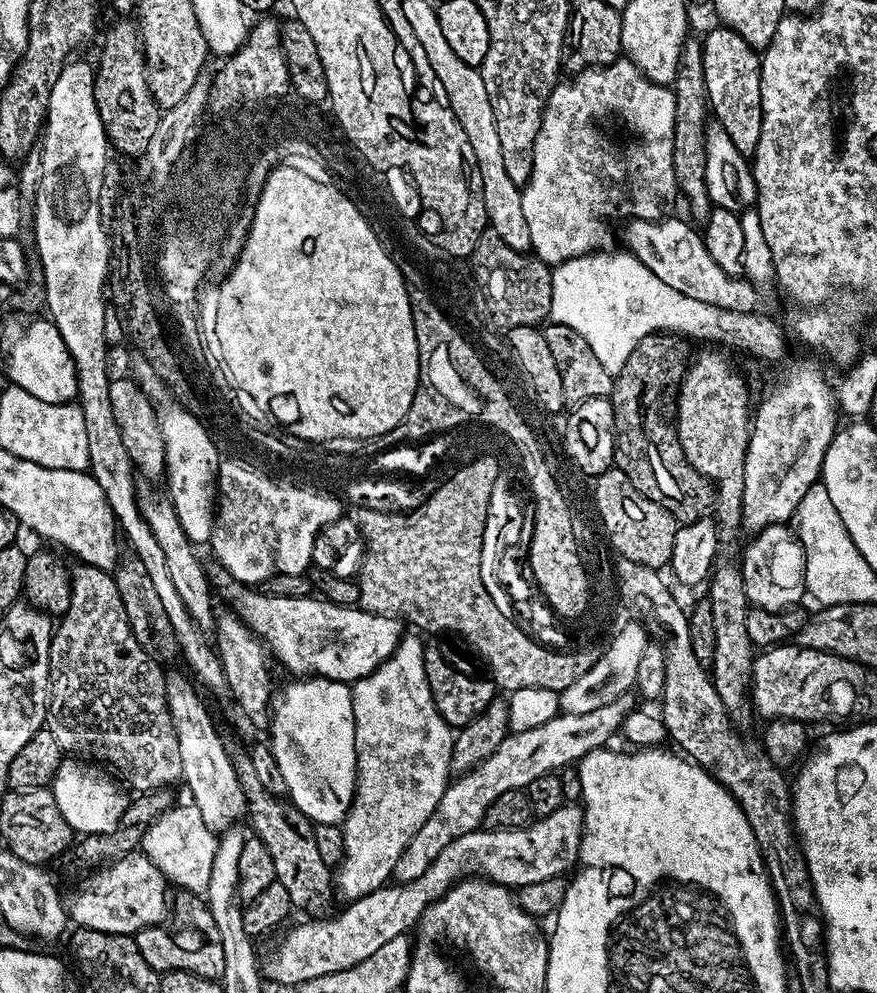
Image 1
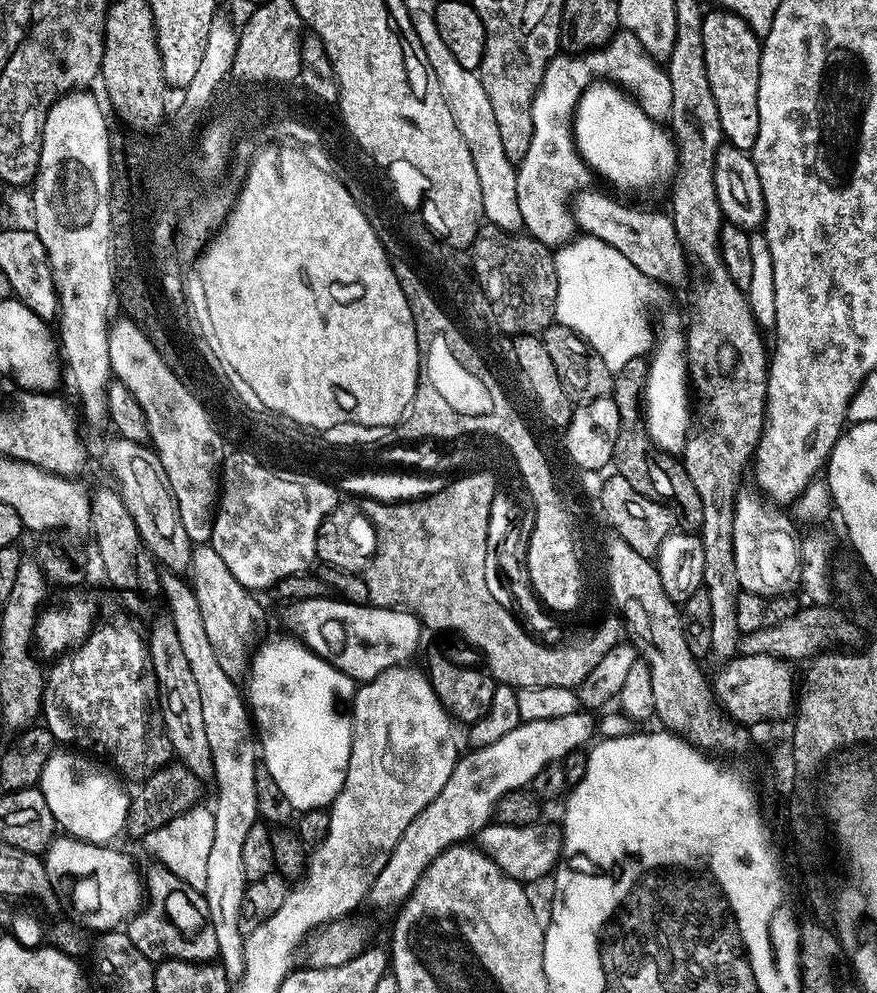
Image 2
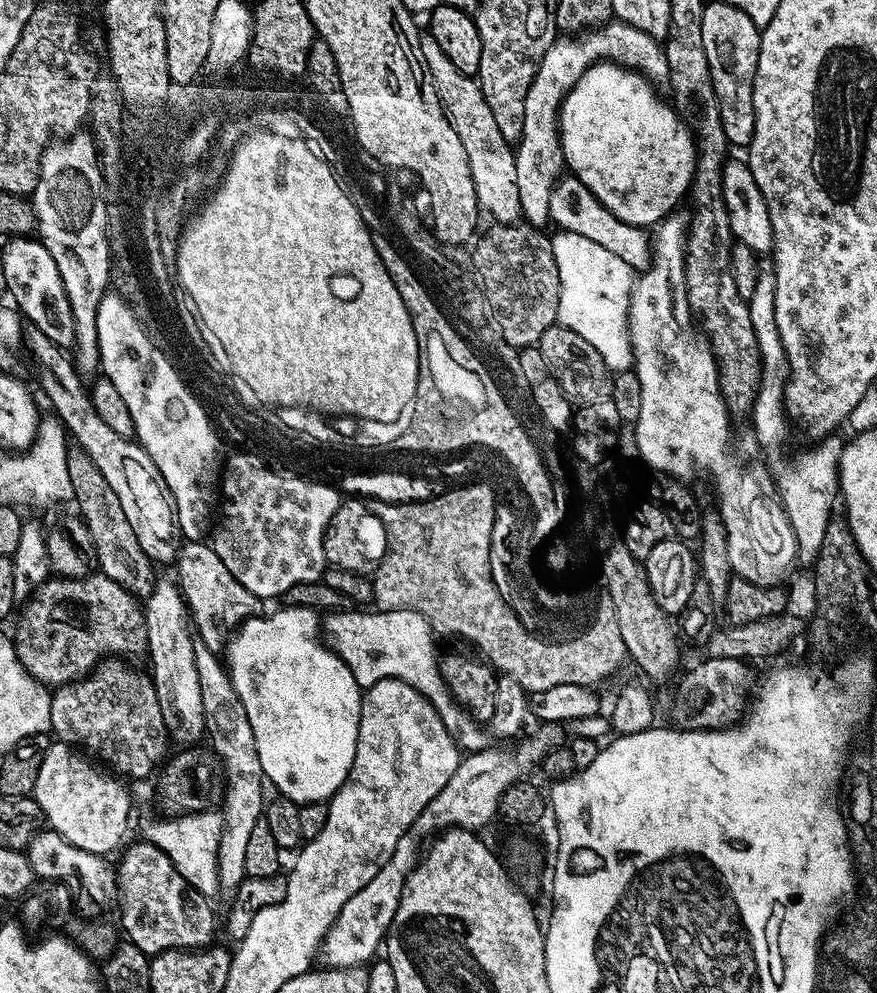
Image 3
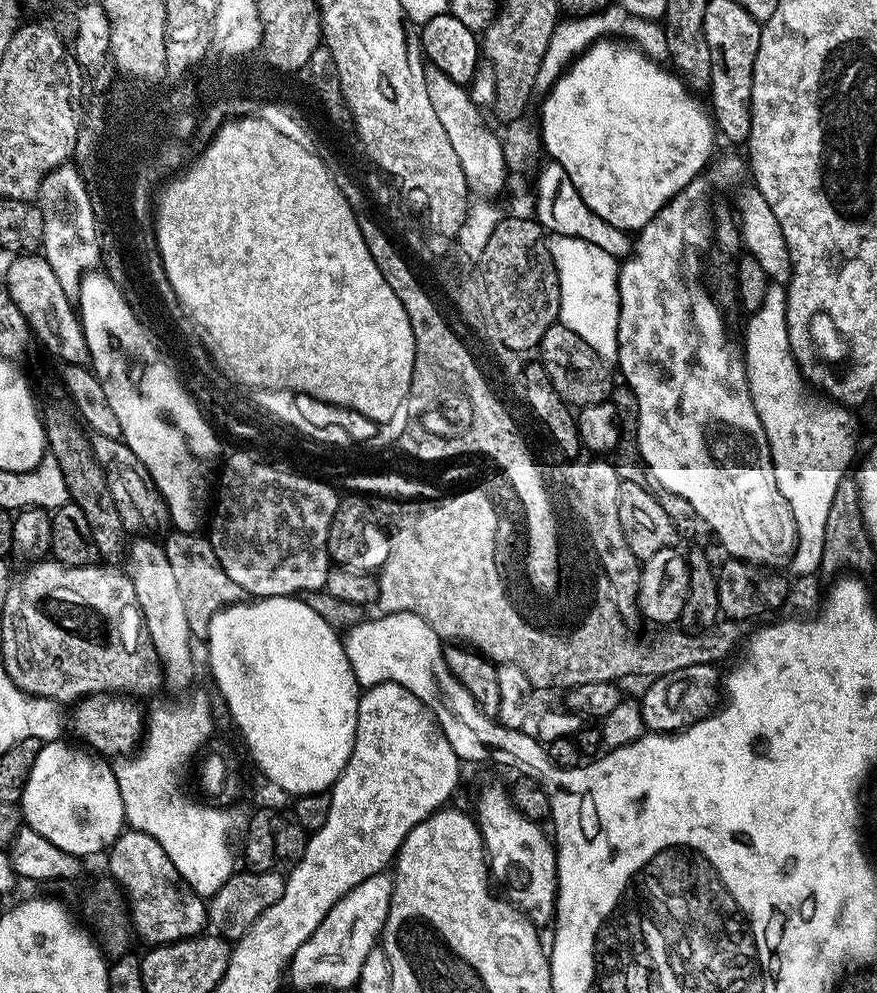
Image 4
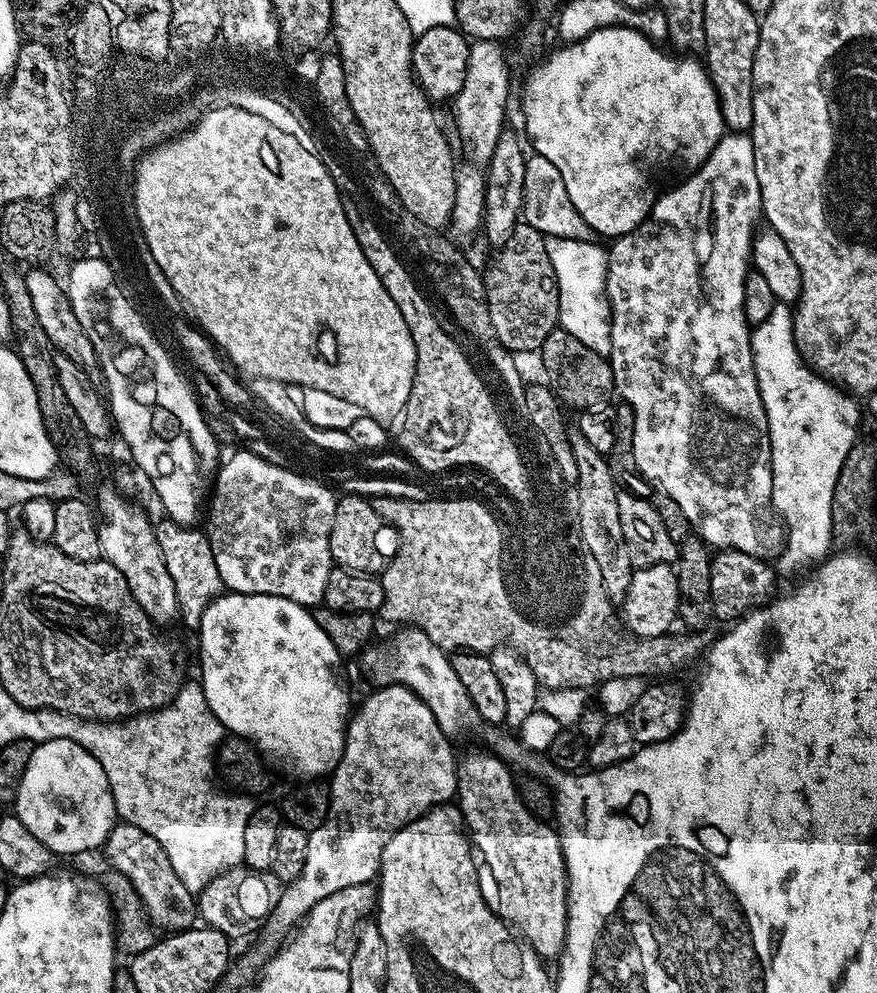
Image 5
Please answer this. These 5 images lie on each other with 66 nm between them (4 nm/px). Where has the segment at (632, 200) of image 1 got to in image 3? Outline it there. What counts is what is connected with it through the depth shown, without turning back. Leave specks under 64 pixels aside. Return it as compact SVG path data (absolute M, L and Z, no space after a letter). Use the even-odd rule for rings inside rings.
M613 18L598 28L557 35L538 66L538 74L534 74L534 82L530 82L530 90L526 94L524 129L520 132L515 149L520 211L523 219L533 226L549 223L552 190L566 168L564 151L560 148L560 102L572 89L574 82L582 78L584 71L591 64L599 62L617 62L634 68L657 86L667 85L668 82L663 43L624 20Z

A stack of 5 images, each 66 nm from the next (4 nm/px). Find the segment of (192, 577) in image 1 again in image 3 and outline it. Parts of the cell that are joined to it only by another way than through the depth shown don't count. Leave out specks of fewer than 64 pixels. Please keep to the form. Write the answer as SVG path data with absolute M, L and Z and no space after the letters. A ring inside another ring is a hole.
M35 330L27 333L26 344L27 340L33 358L40 363L36 380L40 383L45 398L56 407L55 415L70 433L71 439L84 448L98 469L102 470L103 477L110 482L111 489L118 494L127 521L142 550L154 562L175 561L182 540L180 528L176 524L176 503L164 485L158 466L154 466L154 458L150 458L150 454L146 454L144 447L135 439L123 432L110 430L110 426L98 418L98 410L94 410L89 389L83 384L84 380L73 357L65 349L50 342L46 334Z

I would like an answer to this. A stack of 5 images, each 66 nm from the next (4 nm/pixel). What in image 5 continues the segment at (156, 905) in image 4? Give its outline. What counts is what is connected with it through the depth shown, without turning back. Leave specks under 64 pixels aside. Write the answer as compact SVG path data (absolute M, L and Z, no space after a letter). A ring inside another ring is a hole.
M117 822L110 830L107 842L102 845L103 852L105 858L112 863L110 865L111 871L121 872L126 874L126 878L130 878L130 882L140 899L140 905L144 907L145 914L156 925L157 929L171 934L183 932L184 929L191 928L197 923L197 897L190 890L186 890L186 886L182 886L182 878L178 878L178 874L174 874L174 866L170 866L170 858L166 858L166 850L162 850L162 846L158 846L156 839L150 834L146 834L146 830L127 822Z

